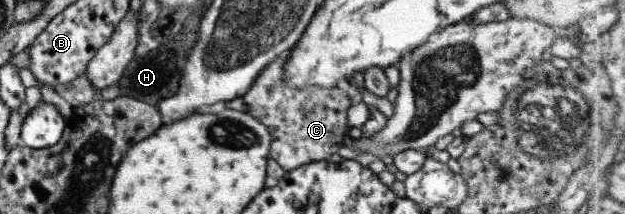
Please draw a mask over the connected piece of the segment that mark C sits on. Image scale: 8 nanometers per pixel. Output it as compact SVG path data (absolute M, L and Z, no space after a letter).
M282 53L261 70L244 95L224 101L225 107L248 114L268 128L271 138L269 157L280 165L284 172L296 169L312 161L328 160L339 147L350 142L346 125L346 110L351 103L345 96L342 85L326 89L317 85L291 87L283 79L283 65L289 56Z

